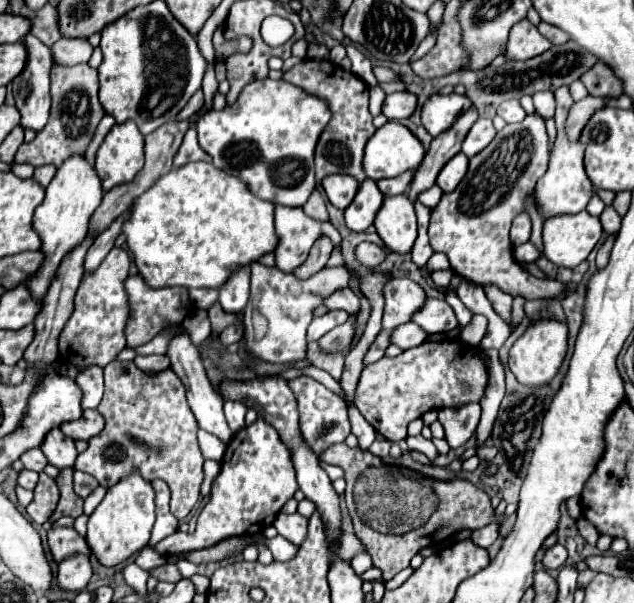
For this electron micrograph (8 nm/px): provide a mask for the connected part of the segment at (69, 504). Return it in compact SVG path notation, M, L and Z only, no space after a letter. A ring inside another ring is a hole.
M66 469L66 471L60 471L60 477L58 477L58 487L60 487L60 503L52 515L52 521L64 517L64 515L70 515L70 517L78 517L82 515L82 497L78 497L72 489L72 469Z

